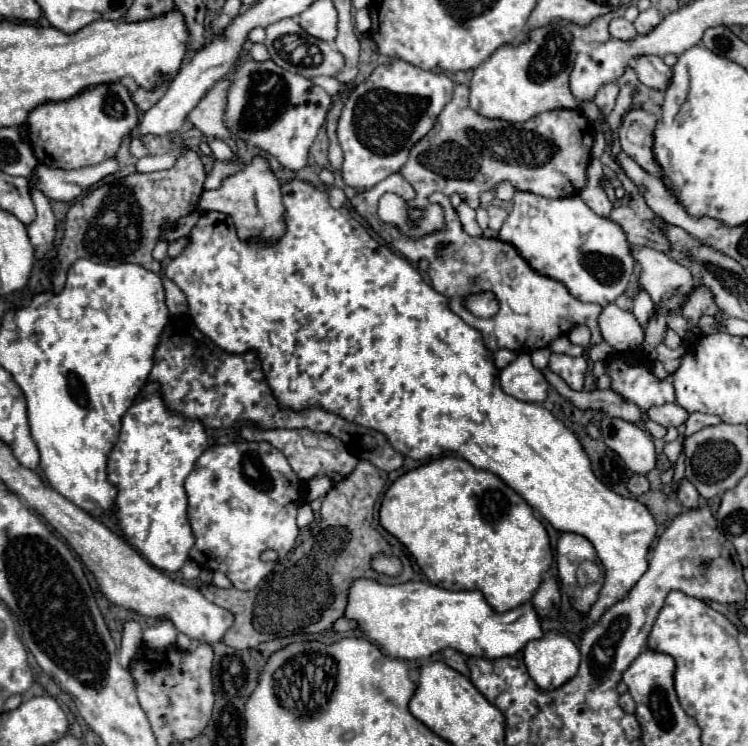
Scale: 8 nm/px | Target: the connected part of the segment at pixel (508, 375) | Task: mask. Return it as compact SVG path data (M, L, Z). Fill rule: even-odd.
M520 353L500 371L500 385L504 393L530 403L544 403L550 387L544 373L532 365L528 353Z

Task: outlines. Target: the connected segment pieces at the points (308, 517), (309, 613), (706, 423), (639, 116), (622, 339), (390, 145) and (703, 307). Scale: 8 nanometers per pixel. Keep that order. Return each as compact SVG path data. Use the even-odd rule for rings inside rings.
M302 503L300 509L298 509L298 519L296 519L298 527L306 527L312 519L314 519L314 513L312 513L310 505L308 505L308 503Z
M360 461L358 469L336 483L336 489L324 497L320 521L312 525L310 537L294 549L288 561L276 561L274 573L256 589L240 593L234 587L220 589L212 583L200 587L208 601L234 615L234 625L222 639L224 645L230 645L232 649L254 649L262 641L288 637L288 633L320 633L332 629L336 619L346 611L348 589L354 579L366 577L378 583L386 581L370 569L372 555L394 553L394 547L372 527L374 505L384 491L386 479L386 471L370 465L370 461Z
M692 413L686 421L686 431L684 431L684 437L690 437L694 431L700 431L704 427L710 427L710 425L718 425L722 419L716 417L716 415L708 415L708 413Z
M632 109L622 119L622 127L618 131L618 139L622 145L622 151L632 157L642 169L646 169L650 175L662 175L662 167L654 159L654 125L656 115L648 113L644 109Z
M614 303L602 309L598 323L600 323L604 341L610 343L620 353L636 351L644 341L644 331L636 321L636 317L630 311L616 307Z
M402 59L378 65L346 99L338 119L338 143L344 151L342 177L356 191L372 189L408 161L410 149L434 127L436 117L452 99L454 83L444 73L430 73Z
M696 285L694 293L682 307L682 313L690 323L698 323L702 315L710 315L710 317L720 315L718 305L714 305L714 297L710 297L710 289L702 289L702 285Z

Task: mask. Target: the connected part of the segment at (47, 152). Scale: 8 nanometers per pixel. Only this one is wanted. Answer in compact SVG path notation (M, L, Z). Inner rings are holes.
M102 83L66 101L46 101L28 113L28 141L40 163L80 169L114 157L122 139L136 127L138 111L124 83Z

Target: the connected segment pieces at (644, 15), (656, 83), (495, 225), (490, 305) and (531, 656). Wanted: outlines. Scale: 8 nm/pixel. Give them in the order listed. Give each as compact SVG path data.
M648 9L648 11L642 11L642 13L638 15L638 19L634 21L634 27L636 27L638 35L646 35L646 33L650 33L650 29L654 29L660 21L662 21L662 19L660 19L658 11L656 11L656 9Z
M638 57L634 71L638 75L638 79L650 87L650 89L658 89L664 91L670 85L670 77L672 77L672 69L660 59L660 57Z
M490 205L488 207L488 215L490 215L490 229L498 231L504 223L504 219L508 217L508 211L504 207L498 207L498 205Z
M482 293L482 295L468 297L466 307L478 317L492 317L498 311L498 301L494 299L492 293Z
M550 631L524 649L524 663L534 683L544 689L558 689L570 681L580 665L578 647L562 633Z

